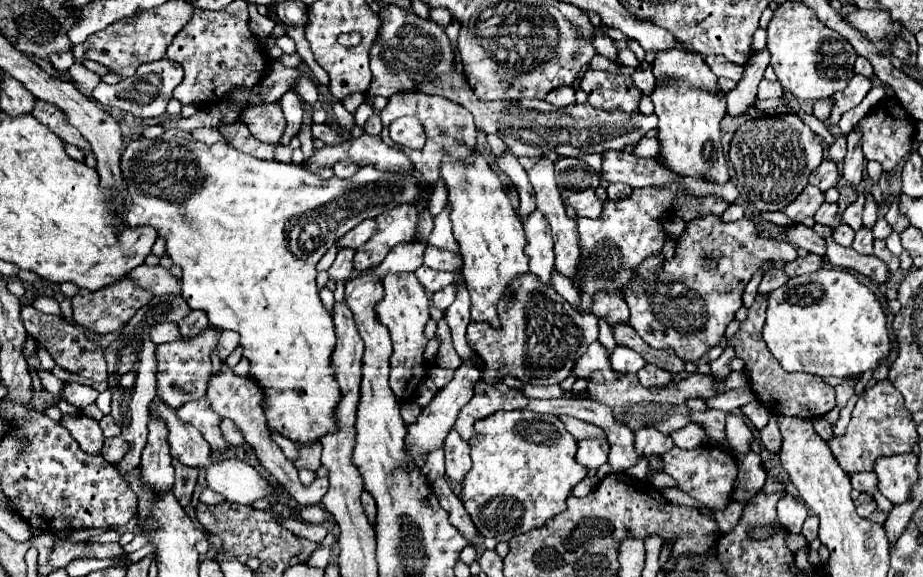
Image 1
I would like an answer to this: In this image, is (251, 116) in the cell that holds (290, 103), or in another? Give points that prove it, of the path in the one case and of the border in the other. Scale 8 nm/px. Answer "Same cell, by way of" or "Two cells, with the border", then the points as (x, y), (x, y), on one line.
Two cells, with the border (277, 102), (279, 103), (280, 109), (284, 114), (284, 119), (286, 120), (286, 126), (284, 127), (284, 132), (279, 143)

